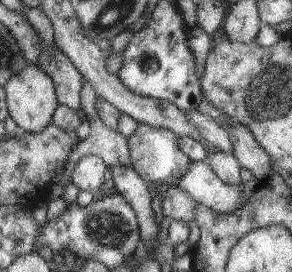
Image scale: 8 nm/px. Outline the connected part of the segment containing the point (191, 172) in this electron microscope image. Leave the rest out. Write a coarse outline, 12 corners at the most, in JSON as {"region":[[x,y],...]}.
{"region":[[205,159],[189,160],[175,186],[222,216],[243,195],[218,179]]}

